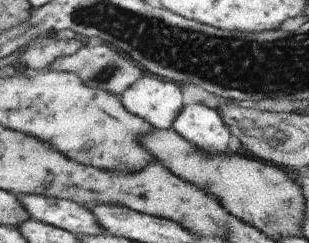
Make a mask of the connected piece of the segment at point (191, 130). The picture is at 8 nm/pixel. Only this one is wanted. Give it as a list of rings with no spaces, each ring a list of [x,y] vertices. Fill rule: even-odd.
[[[187,104],[183,107],[174,129],[195,144],[199,150],[209,154],[229,153],[229,142],[232,132],[219,110],[209,108],[205,104]]]

